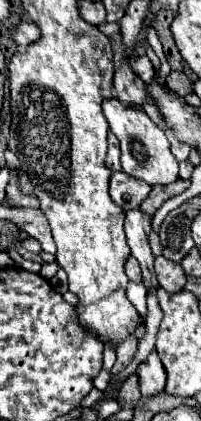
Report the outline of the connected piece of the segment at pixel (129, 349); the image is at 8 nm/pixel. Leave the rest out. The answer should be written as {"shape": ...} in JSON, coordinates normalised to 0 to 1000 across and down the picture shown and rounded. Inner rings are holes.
{"shape":[[[652,793],[652,798],[632,798],[612,812],[582,817],[582,855],[572,855],[562,874],[552,874],[562,888],[592,888],[592,884],[652,860],[652,850],[662,850],[662,841],[672,841],[672,831],[682,831],[682,812],[692,812],[692,808]]]}

